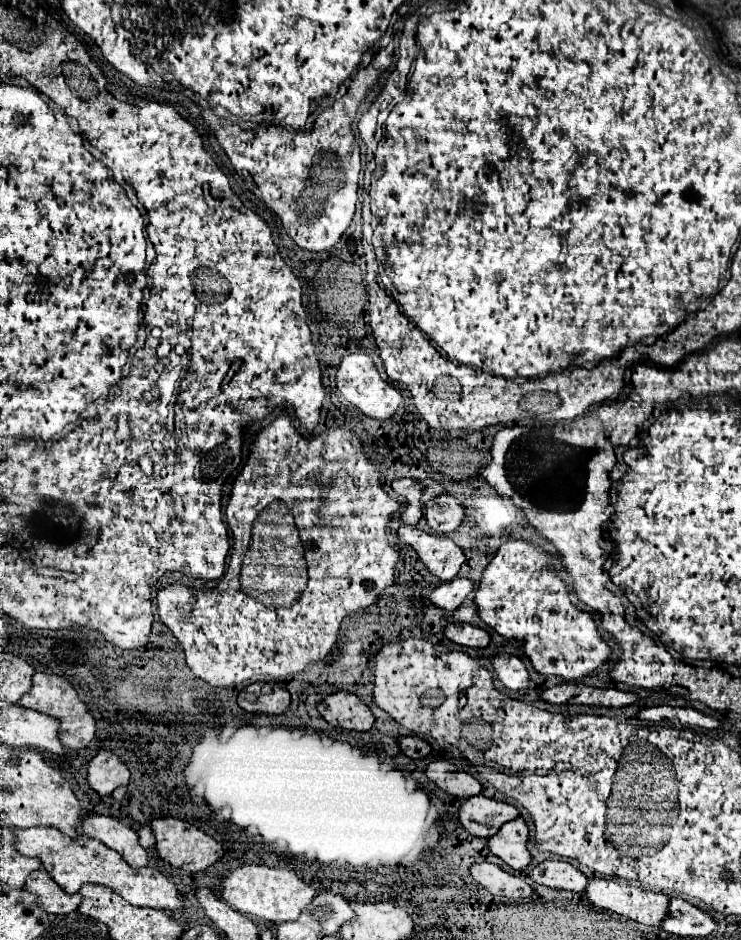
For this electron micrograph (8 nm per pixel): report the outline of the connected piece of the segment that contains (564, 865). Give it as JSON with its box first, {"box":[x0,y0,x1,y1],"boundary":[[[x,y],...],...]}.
{"box":[530,860,588,892],"boundary":[[[546,860],[530,870],[530,880],[548,888],[556,890],[572,890],[572,892],[584,892],[588,878],[576,870],[572,864],[564,860]]]}

